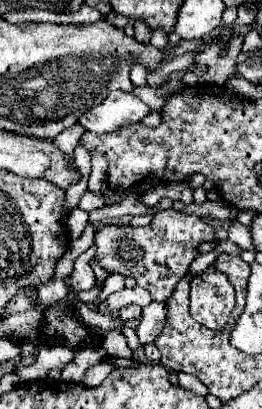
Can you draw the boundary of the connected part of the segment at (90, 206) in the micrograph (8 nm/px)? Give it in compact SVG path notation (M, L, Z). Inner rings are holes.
M86 190L86 192L82 194L82 198L80 198L78 208L86 210L86 212L92 212L92 210L104 208L106 204L108 204L108 200L106 200L106 196L104 196L102 192L90 192L90 190Z

